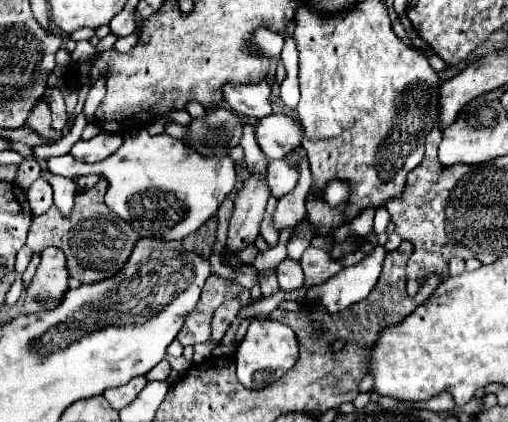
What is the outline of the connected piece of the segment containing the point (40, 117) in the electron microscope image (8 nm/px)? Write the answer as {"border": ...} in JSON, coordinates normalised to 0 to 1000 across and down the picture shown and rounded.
{"border":[[[77,239],[77,249],[69,249],[69,258],[57,268],[53,296],[89,334],[89,344],[104,344],[120,329],[120,315],[100,301],[100,263],[85,239]]]}

